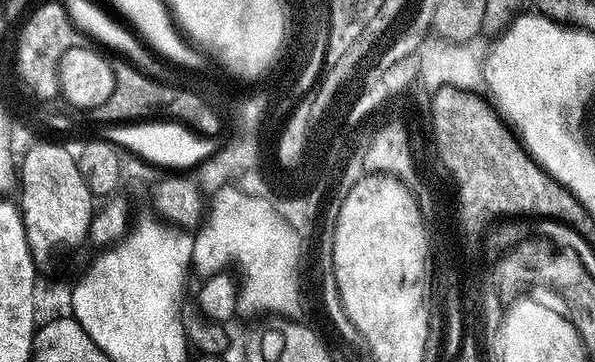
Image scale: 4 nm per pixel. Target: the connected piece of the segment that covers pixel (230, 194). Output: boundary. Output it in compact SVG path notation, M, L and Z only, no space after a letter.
M220 186L213 191L206 204L202 223L195 229L192 238L192 268L207 278L223 273L233 264L240 271L238 277L238 308L248 316L260 316L269 312L275 318L282 318L285 312L292 312L292 288L296 288L296 236L284 228L280 216L272 207L257 201L238 198L238 187Z

